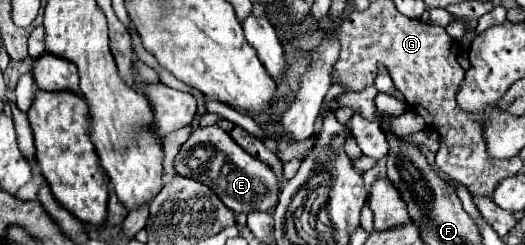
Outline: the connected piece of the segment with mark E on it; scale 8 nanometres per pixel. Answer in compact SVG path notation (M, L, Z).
M206 126L206 128L196 128L194 134L190 134L190 138L182 144L180 152L174 158L174 168L176 174L192 178L202 182L204 186L208 186L210 190L214 190L214 194L226 204L226 208L234 210L234 214L250 214L254 210L258 212L272 212L274 206L278 204L278 196L280 196L280 188L278 188L278 178L272 172L270 166L266 166L264 162L258 162L258 158L246 154L230 136L224 134L222 128L218 126Z

